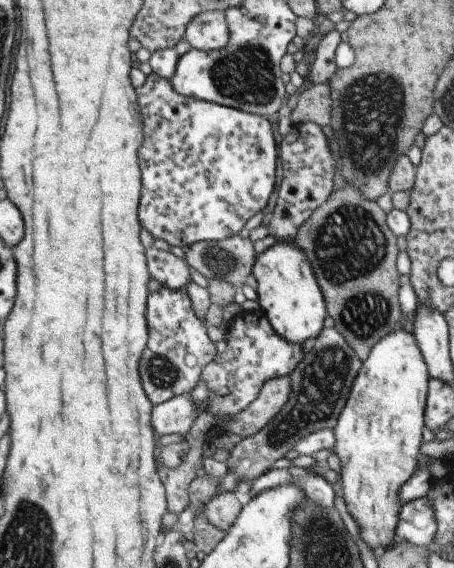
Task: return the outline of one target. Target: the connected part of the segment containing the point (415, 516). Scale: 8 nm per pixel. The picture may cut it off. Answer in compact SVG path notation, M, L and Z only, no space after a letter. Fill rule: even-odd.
M429 495L409 501L401 509L397 527L398 541L409 541L421 547L433 547L438 525L435 507Z

